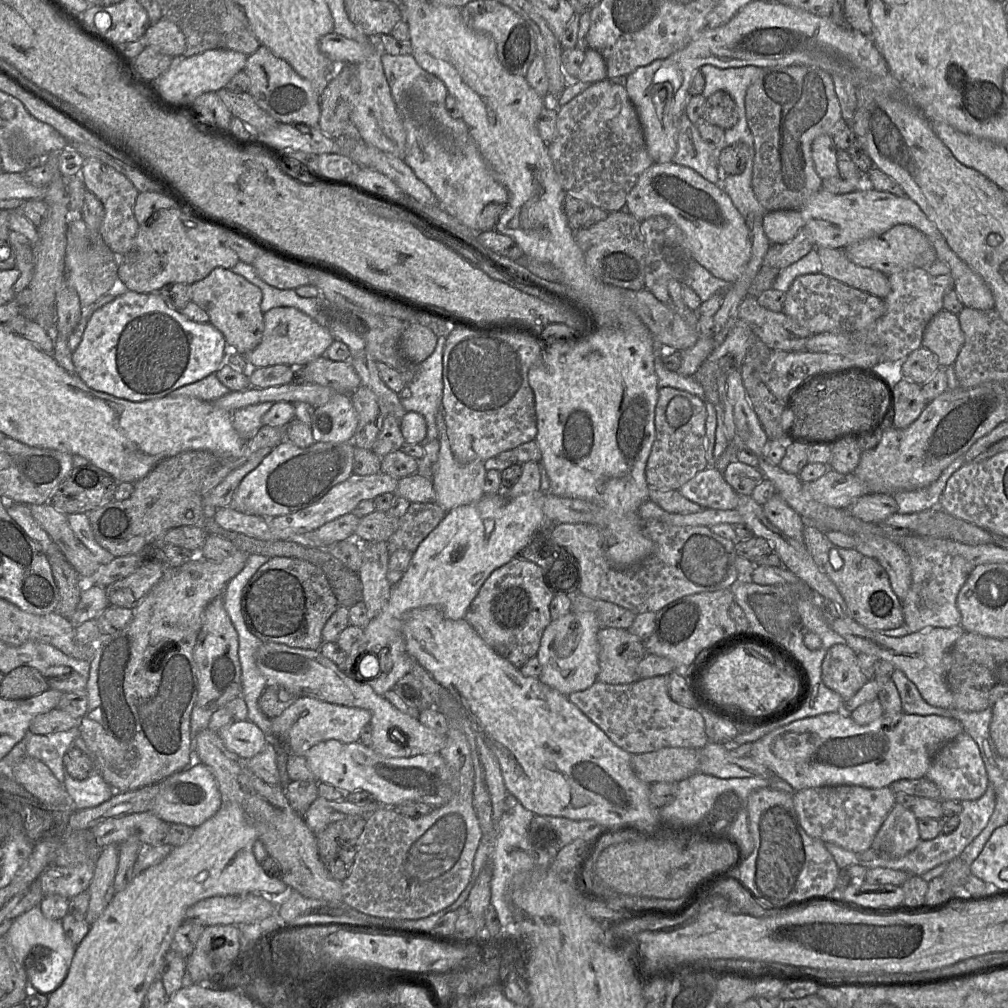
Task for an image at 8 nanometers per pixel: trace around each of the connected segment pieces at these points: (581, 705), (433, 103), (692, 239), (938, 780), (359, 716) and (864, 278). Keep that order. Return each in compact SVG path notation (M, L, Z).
M668 675L623 685L610 685L597 680L588 689L568 695L567 699L616 746L631 755L668 747L702 749L708 743L708 737L700 709L689 709L674 702L669 696L668 685Z
M382 53L381 63L393 101L406 132L405 164L435 195L438 200L438 206L471 230L484 232L478 230L478 216L484 207L491 202L506 205L509 198L508 191L494 177L462 118L454 119L448 114L445 108L445 100L448 95L445 84L436 76L423 70L412 55L388 55Z
M653 163L638 178L626 197L628 212L643 221L653 216L671 219L683 232L693 258L713 276L734 283L751 257L751 242L744 217L723 189L695 170L673 163Z
M967 733L945 744L934 757L926 777L939 788L942 801L977 800L989 785L989 778L979 747Z
M299 696L280 716L271 722L271 735L283 741L291 755L302 755L313 745L338 740L344 743L360 741L362 729L370 723L370 711L332 704L311 697Z
M815 248L821 262L821 274L846 285L885 299L891 291L888 276L851 262L843 249Z

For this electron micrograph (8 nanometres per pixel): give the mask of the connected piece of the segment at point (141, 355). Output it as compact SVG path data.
M125 291L96 310L89 319L72 360L77 376L91 389L116 398L141 402L163 398L174 390L215 374L226 362L228 345L211 323L195 323L170 307L159 293Z

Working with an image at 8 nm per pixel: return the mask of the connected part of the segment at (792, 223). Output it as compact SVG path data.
M800 209L768 211L763 217L763 229L771 244L784 244L804 227Z

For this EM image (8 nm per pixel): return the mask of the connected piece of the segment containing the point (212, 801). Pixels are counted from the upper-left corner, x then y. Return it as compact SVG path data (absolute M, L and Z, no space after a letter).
M200 762L161 781L161 789L152 809L161 820L196 828L214 816L222 806L217 781L212 771Z

